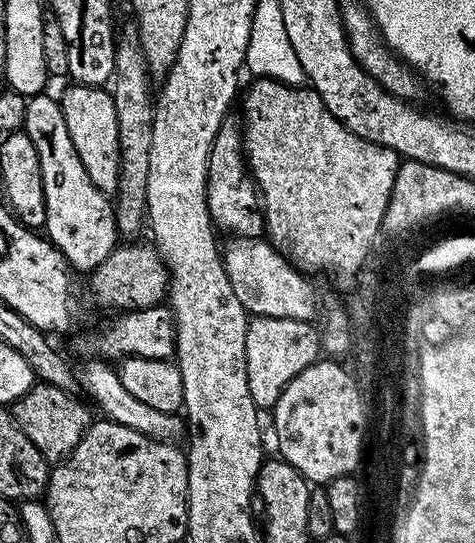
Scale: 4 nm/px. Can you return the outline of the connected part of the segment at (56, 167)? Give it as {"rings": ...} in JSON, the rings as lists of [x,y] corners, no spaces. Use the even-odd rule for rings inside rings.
{"rings":[[[43,93],[27,98],[24,130],[28,137],[32,137],[32,145],[36,145],[36,153],[40,156],[46,202],[45,234],[75,272],[95,271],[100,261],[114,251],[120,239],[113,202],[96,189],[92,177],[88,177],[84,165],[80,165],[72,137],[68,137],[62,104],[55,96],[53,99],[50,93]]]}

